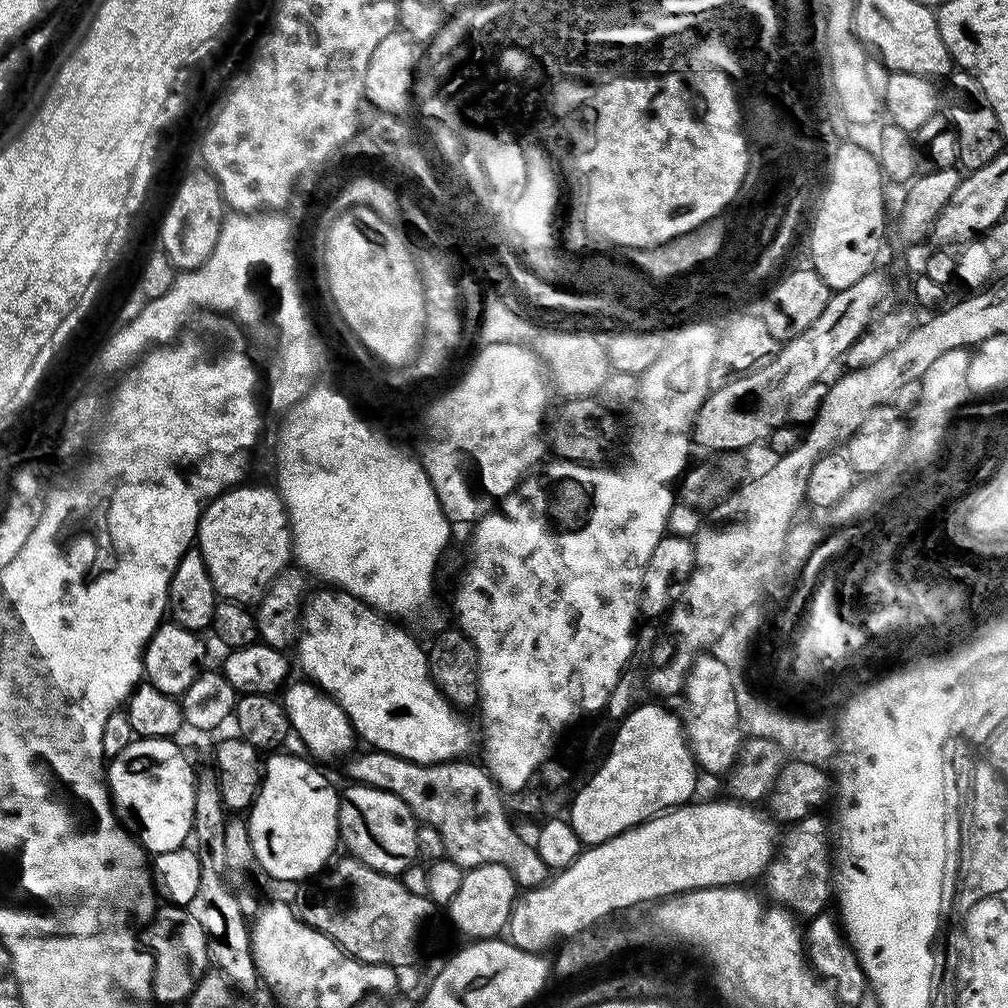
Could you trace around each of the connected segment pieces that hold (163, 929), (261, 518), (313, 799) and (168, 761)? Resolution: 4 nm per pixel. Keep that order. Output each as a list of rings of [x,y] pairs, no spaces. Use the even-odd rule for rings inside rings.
[[[165,903],[157,907],[152,913],[151,920],[147,921],[148,944],[147,951],[152,953],[152,998],[158,1005],[160,1004],[180,1004],[183,1005],[191,996],[200,977],[209,971],[210,961],[207,956],[207,934],[204,933],[202,926],[199,925],[195,911],[187,907]]]
[[[241,483],[223,492],[215,500],[207,501],[196,531],[198,551],[206,562],[206,570],[214,582],[217,593],[225,601],[255,601],[263,596],[272,579],[285,571],[293,559],[292,529],[288,527],[288,512],[284,508],[284,500],[280,497],[279,491],[275,487],[267,488],[264,484],[248,483]]]
[[[284,750],[269,756],[262,764],[259,791],[246,812],[250,846],[273,881],[319,877],[337,855],[341,793],[328,785],[311,759],[287,756]]]
[[[149,736],[143,738],[133,738],[130,746],[126,746],[117,756],[111,757],[106,764],[106,779],[108,781],[108,790],[112,798],[112,803],[115,807],[117,817],[121,824],[132,833],[140,842],[140,847],[147,850],[149,853],[155,854],[157,852],[165,852],[166,850],[178,850],[185,847],[186,841],[193,835],[192,819],[194,818],[194,802],[197,785],[197,773],[192,772],[192,764],[184,757],[182,749],[176,745],[177,741],[172,738],[150,738]]]

